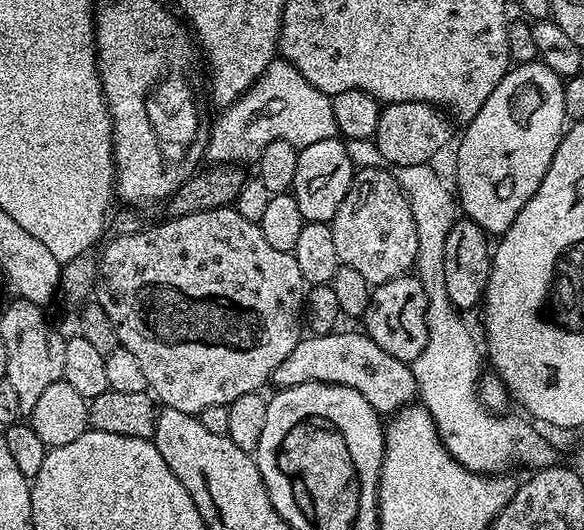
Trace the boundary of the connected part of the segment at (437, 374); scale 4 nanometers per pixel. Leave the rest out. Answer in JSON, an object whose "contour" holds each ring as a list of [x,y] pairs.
{"contour":[[[424,163],[422,165],[404,165],[399,166],[395,169],[395,176],[398,180],[400,187],[402,187],[405,196],[408,198],[408,203],[411,206],[411,214],[414,216],[415,227],[418,228],[418,256],[416,257],[416,265],[414,267],[414,272],[419,282],[422,284],[422,288],[425,289],[426,300],[427,300],[427,342],[425,348],[422,352],[415,358],[415,360],[410,364],[412,367],[412,374],[415,377],[417,395],[420,397],[421,403],[427,408],[432,414],[433,420],[435,420],[436,430],[439,432],[440,439],[443,442],[443,446],[446,447],[447,451],[450,452],[452,456],[463,467],[467,468],[468,471],[474,471],[476,474],[482,474],[486,476],[500,476],[507,473],[508,470],[514,466],[532,466],[528,468],[533,469],[544,469],[548,466],[555,465],[558,458],[556,458],[556,452],[553,446],[542,436],[540,436],[536,431],[532,430],[531,426],[524,420],[516,417],[510,416],[511,414],[497,414],[491,412],[482,403],[479,396],[478,387],[480,382],[480,377],[482,375],[484,365],[484,352],[480,343],[480,346],[470,330],[469,326],[462,320],[463,315],[456,310],[453,303],[449,300],[446,291],[446,270],[445,270],[445,252],[446,252],[446,238],[450,234],[450,230],[453,224],[456,223],[458,217],[458,202],[455,193],[444,184],[443,180],[440,178],[439,174],[433,169],[434,166],[429,163]]]}

